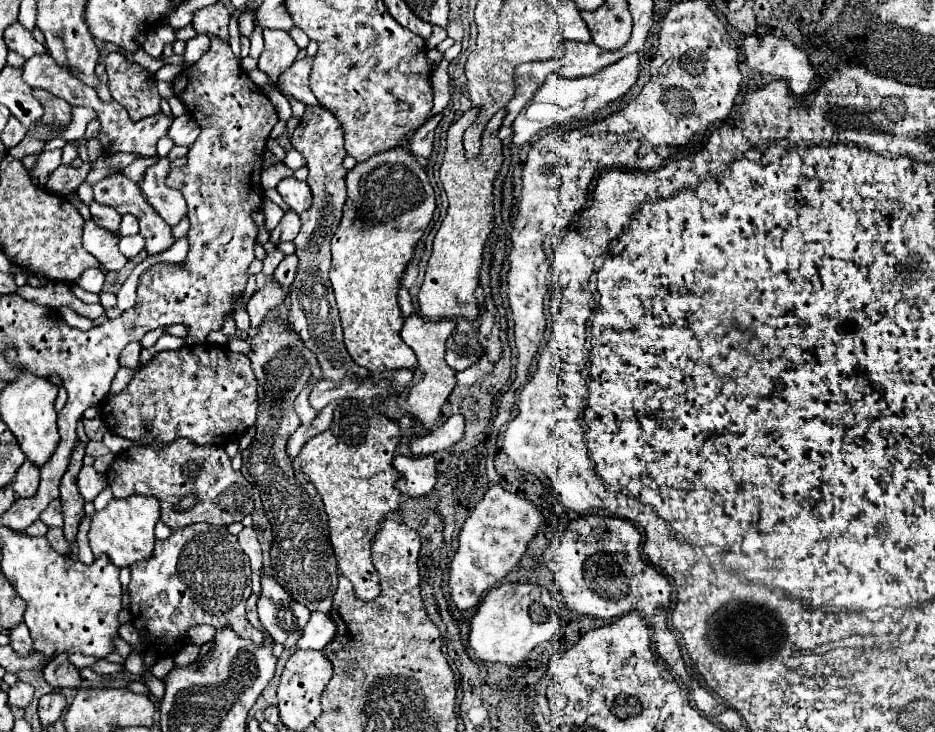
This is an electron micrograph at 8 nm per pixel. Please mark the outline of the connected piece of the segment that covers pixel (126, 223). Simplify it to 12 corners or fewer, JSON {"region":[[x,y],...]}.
{"region":[[131,214],[121,216],[119,236],[137,234],[139,224]]}

